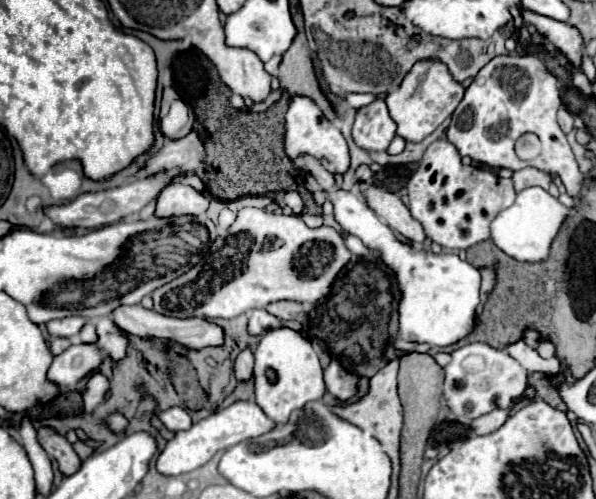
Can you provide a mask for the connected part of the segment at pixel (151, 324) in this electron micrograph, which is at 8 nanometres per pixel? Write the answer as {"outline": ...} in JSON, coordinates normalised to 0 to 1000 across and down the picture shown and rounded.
{"outline":[[[237,611],[196,615],[196,623],[190,623],[190,643],[196,655],[203,655],[206,663],[216,663],[223,671],[257,671],[257,679],[284,679],[284,687],[297,683],[297,687],[314,691],[320,699],[337,699],[337,695],[374,687],[371,655],[347,647],[344,639],[290,639],[290,635],[277,635],[263,623],[250,623]]]}

